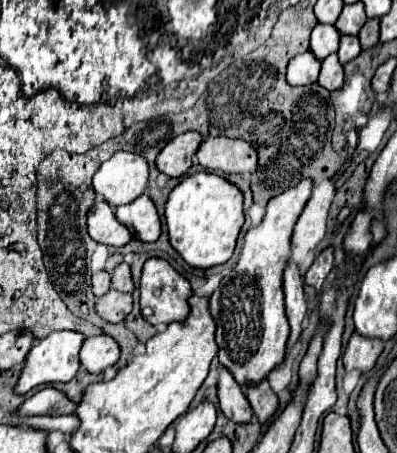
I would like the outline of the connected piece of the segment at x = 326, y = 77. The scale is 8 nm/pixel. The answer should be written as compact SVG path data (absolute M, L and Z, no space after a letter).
M329 55L323 63L321 63L321 73L319 73L319 85L325 87L327 91L335 91L343 85L343 65L339 63L337 55Z

